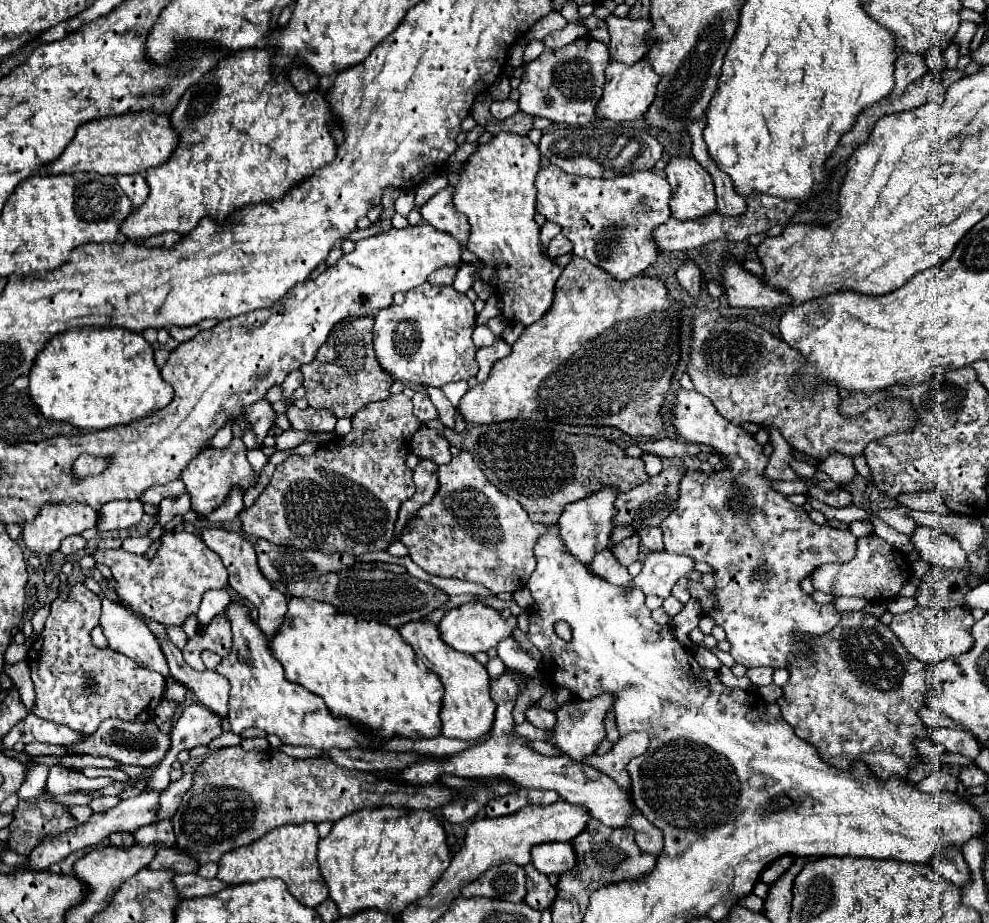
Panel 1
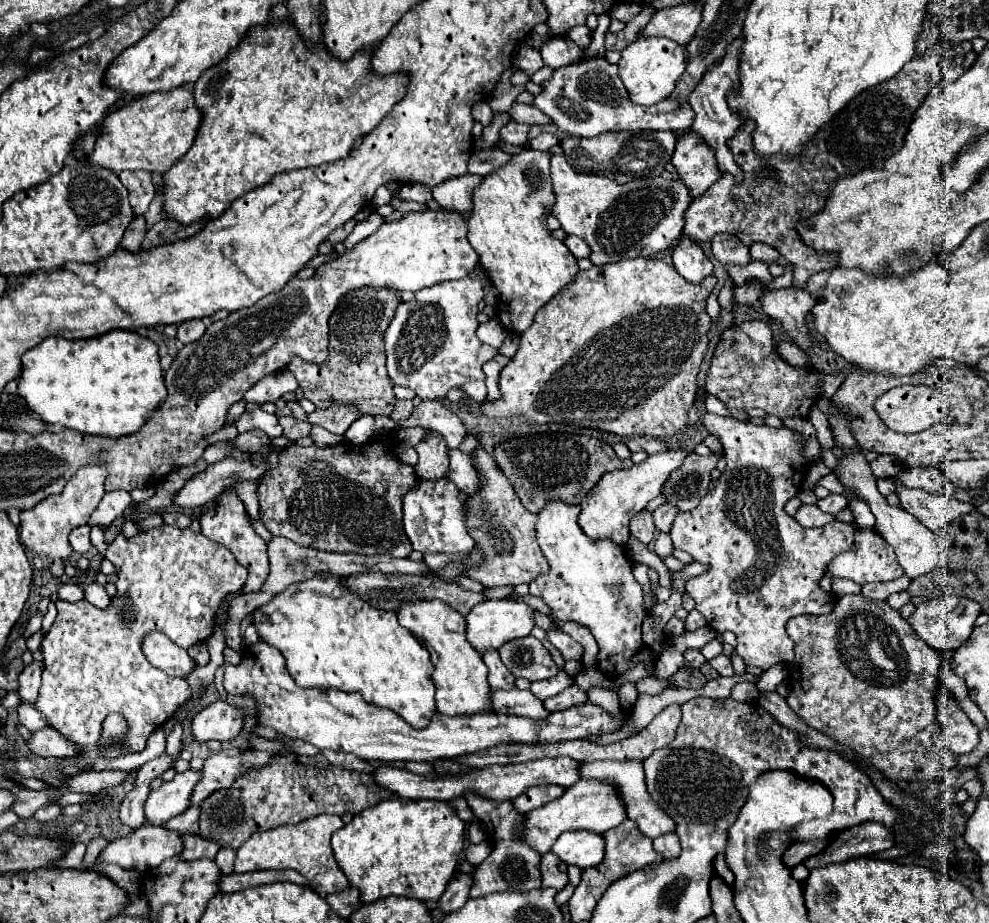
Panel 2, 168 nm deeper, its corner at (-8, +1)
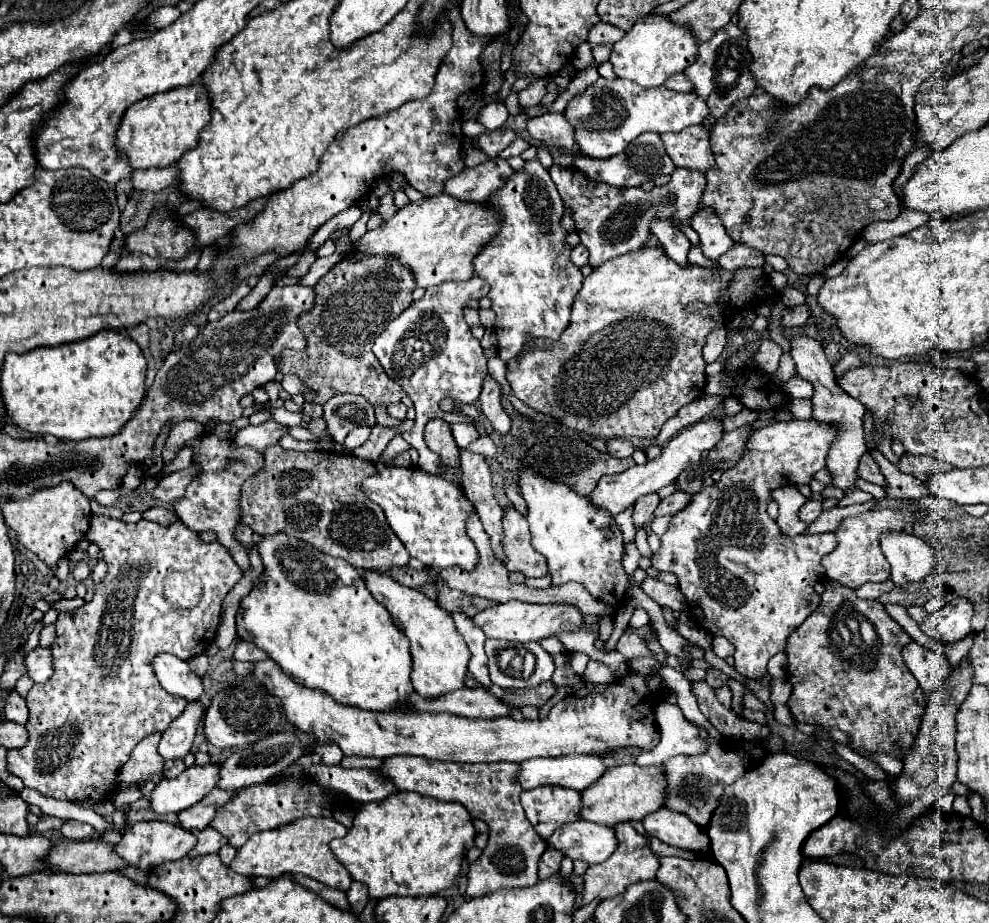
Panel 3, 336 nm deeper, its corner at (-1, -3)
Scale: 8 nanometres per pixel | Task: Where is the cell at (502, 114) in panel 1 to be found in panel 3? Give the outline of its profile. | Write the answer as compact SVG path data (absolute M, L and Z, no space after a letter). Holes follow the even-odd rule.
M548 112L532 118L528 122L528 132L534 140L538 140L544 146L564 150L572 150L576 146L574 128L564 118L564 112Z

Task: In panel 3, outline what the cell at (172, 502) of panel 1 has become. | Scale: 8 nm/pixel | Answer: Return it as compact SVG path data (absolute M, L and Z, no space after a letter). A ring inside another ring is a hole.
M268 420L268 422L258 424L258 426L248 424L246 428L238 430L238 434L234 438L234 444L236 446L250 444L252 448L260 448L260 452L262 452L262 450L268 448L268 444L276 444L286 432L288 432L288 426L278 424L274 420Z

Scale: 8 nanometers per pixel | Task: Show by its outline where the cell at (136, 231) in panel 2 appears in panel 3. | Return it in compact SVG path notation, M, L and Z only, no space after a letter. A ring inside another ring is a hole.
M124 252L126 256L122 256L120 258L120 262L116 264L116 272L138 272L138 270L142 270L142 262L140 262L140 258L138 256L132 256L132 254L128 254L128 252Z

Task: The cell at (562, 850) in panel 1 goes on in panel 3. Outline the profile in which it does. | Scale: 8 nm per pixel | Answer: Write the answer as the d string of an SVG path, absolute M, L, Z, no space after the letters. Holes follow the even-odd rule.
M588 820L564 824L550 836L548 844L562 850L572 860L582 860L588 864L598 864L610 858L618 848L614 828Z

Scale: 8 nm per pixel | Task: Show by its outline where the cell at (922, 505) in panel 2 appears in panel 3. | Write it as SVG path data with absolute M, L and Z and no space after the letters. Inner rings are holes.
M864 452L864 456L860 458L858 476L864 478L864 480L868 480L868 482L874 482L878 486L884 486L884 476L880 474L880 468L878 468L876 460L870 456L870 452Z

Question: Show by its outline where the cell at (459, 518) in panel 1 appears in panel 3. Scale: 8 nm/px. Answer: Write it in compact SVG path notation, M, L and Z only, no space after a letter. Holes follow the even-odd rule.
M508 506L508 510L504 512L504 550L508 556L506 568L510 572L518 570L526 576L538 578L548 574L548 566L546 558L532 548L530 538L532 536L526 518L518 514L512 506Z

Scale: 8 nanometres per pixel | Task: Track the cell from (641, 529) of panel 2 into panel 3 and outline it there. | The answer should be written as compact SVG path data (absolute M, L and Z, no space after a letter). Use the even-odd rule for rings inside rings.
M656 492L644 494L640 500L636 500L636 504L634 504L634 524L642 526L642 528L648 526L648 522L654 516L654 510L656 510L658 502L660 502L660 496Z

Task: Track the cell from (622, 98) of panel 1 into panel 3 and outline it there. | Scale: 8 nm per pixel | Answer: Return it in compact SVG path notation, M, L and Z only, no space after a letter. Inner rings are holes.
M646 14L632 26L630 32L624 34L622 40L612 46L610 62L618 78L628 78L644 88L656 88L662 86L668 76L684 72L688 64L696 62L696 56L698 40L686 26L678 26L662 14Z

